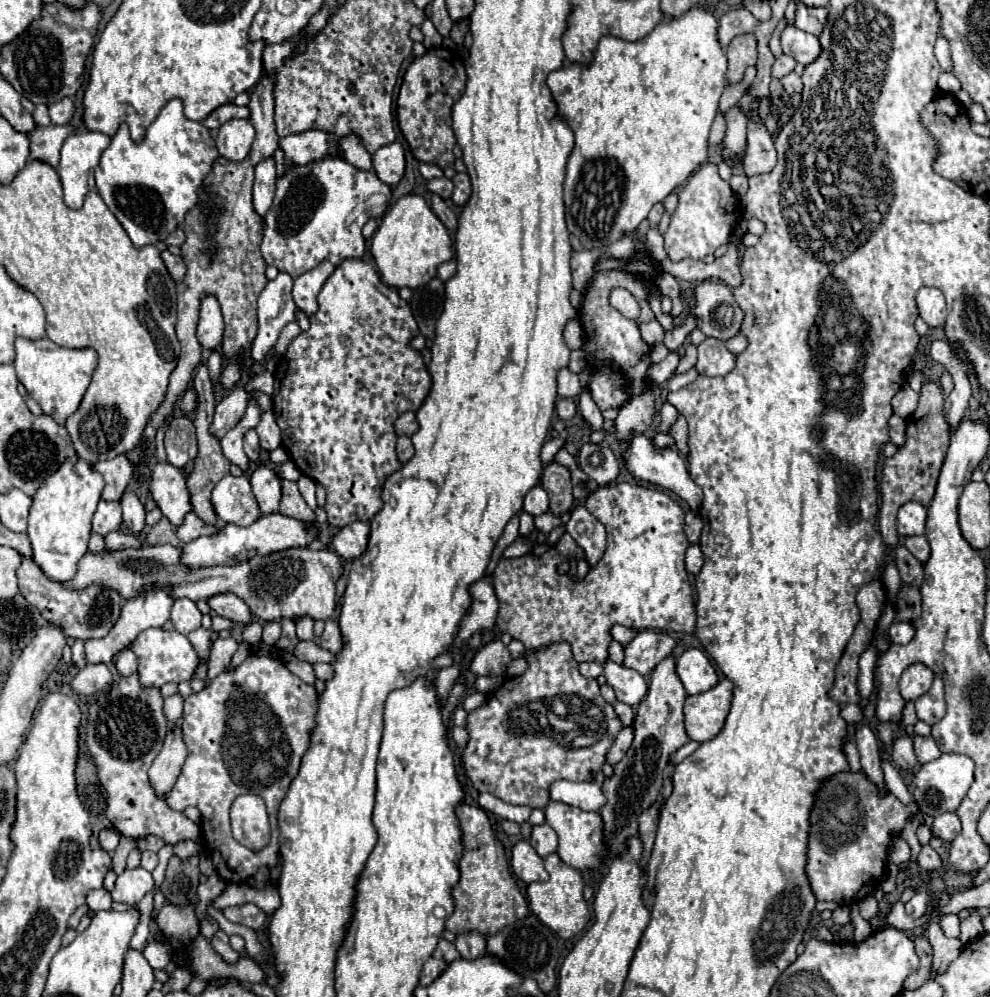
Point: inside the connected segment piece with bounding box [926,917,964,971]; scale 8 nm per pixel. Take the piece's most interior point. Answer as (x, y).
(945, 949)

